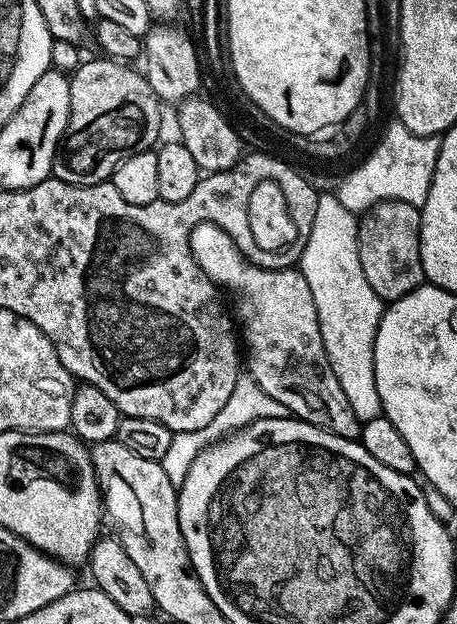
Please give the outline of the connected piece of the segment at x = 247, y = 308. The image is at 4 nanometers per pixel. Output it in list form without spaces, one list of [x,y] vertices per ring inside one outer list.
[[[198,223],[191,231],[189,245],[195,264],[203,270],[203,276],[235,298],[233,315],[241,328],[245,367],[253,381],[257,381],[257,385],[261,385],[261,389],[265,389],[265,393],[269,393],[273,401],[281,401],[281,405],[285,405],[285,409],[289,409],[294,418],[303,419],[309,425],[320,427],[321,430],[333,433],[337,437],[358,440],[361,424],[349,409],[349,401],[345,401],[345,393],[342,392],[341,385],[329,365],[329,357],[321,341],[317,305],[313,305],[313,293],[309,293],[309,281],[305,281],[303,272],[294,266],[256,267],[245,258],[233,237],[229,237],[229,233],[216,223]]]

